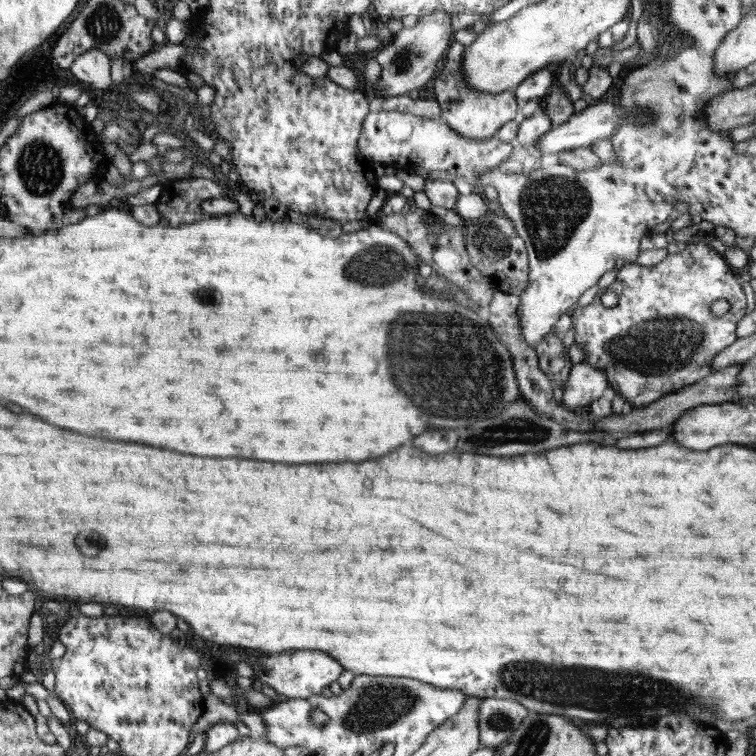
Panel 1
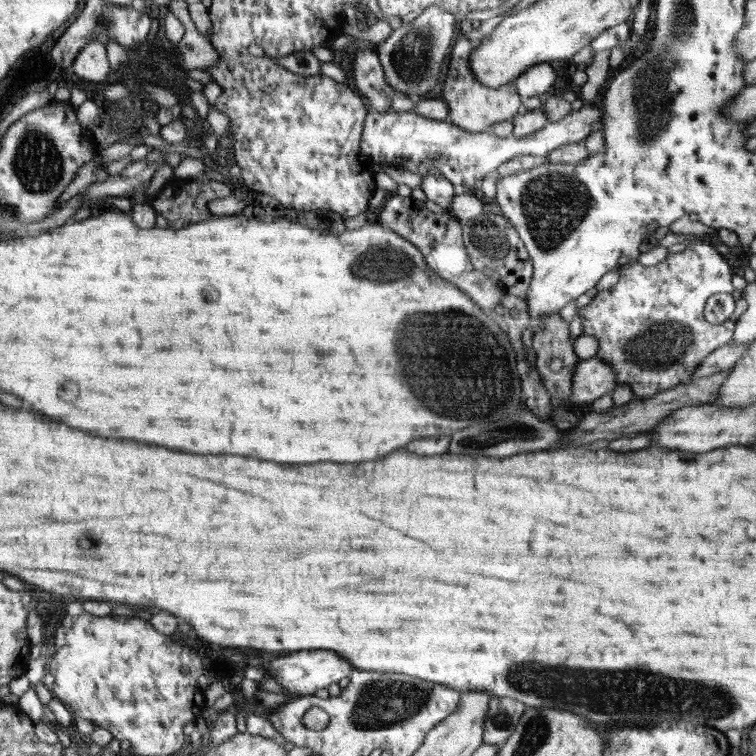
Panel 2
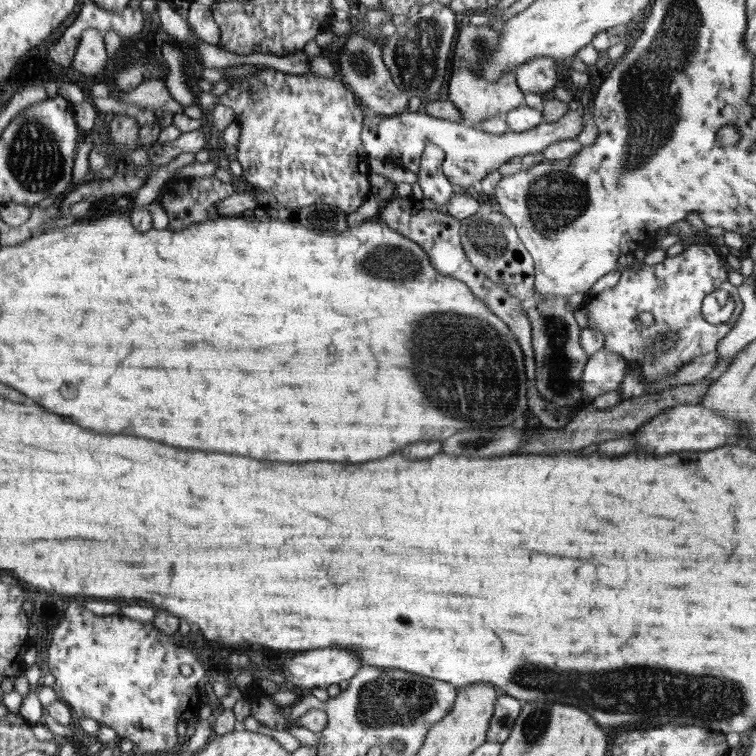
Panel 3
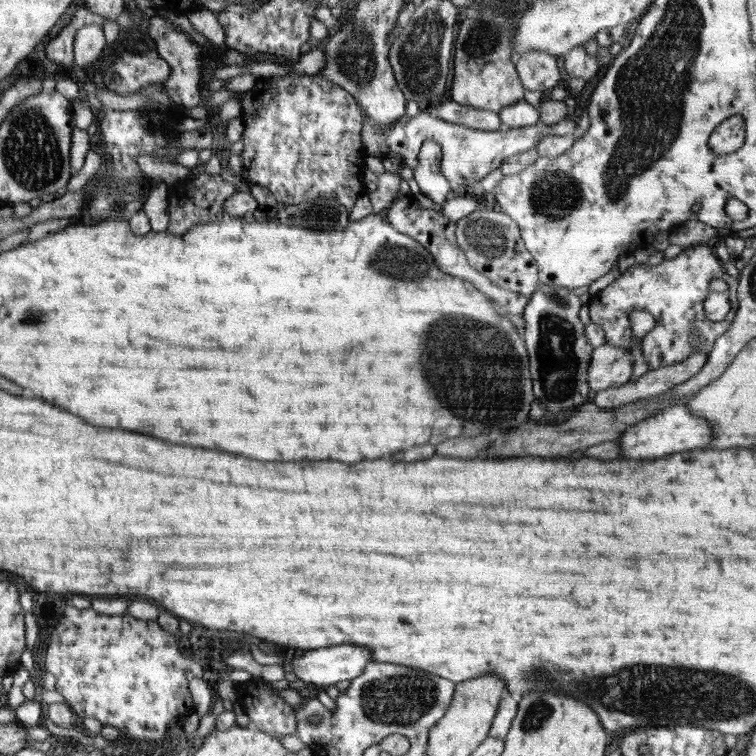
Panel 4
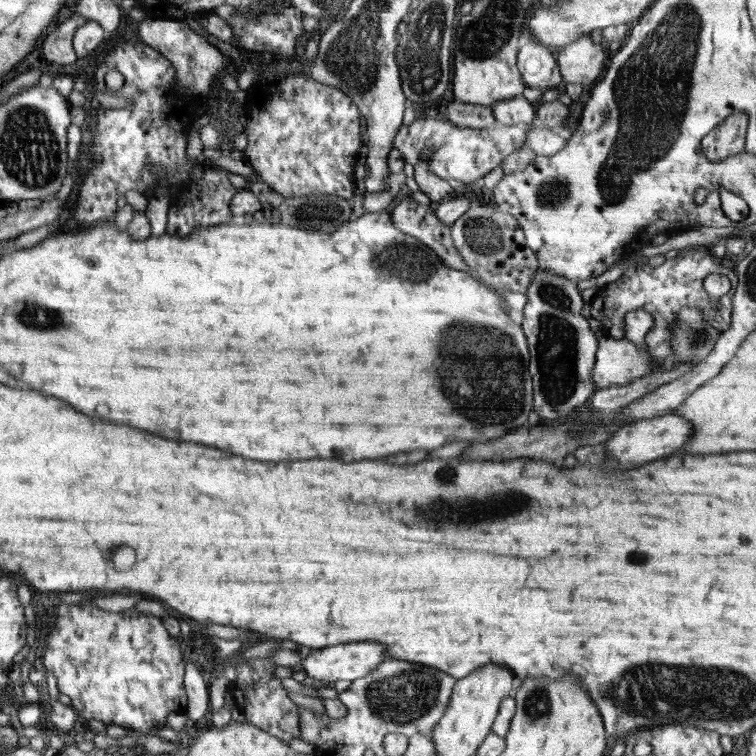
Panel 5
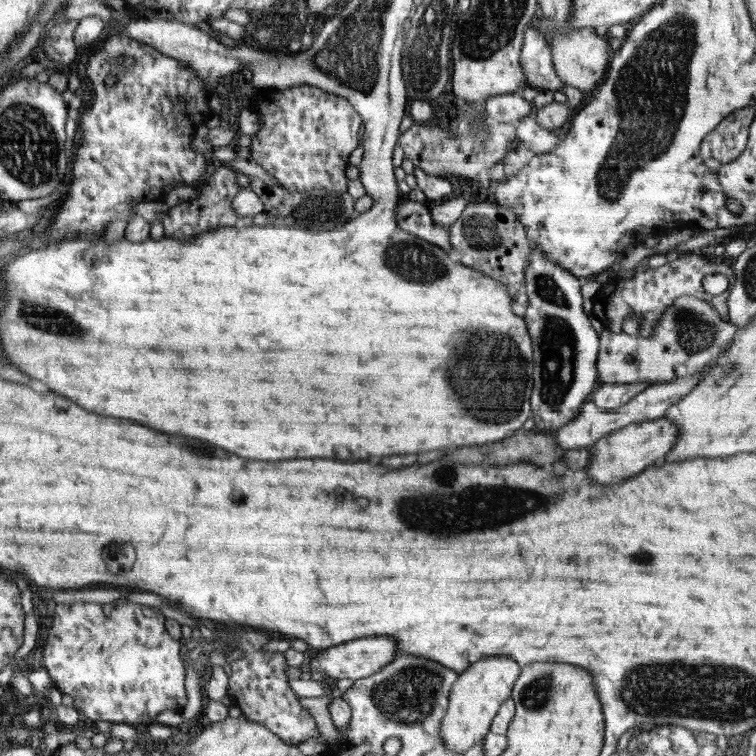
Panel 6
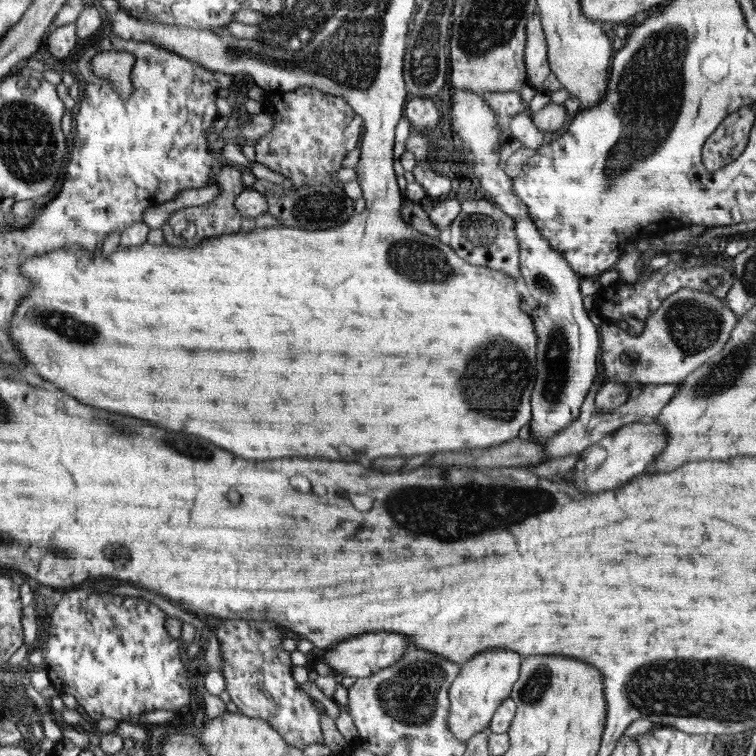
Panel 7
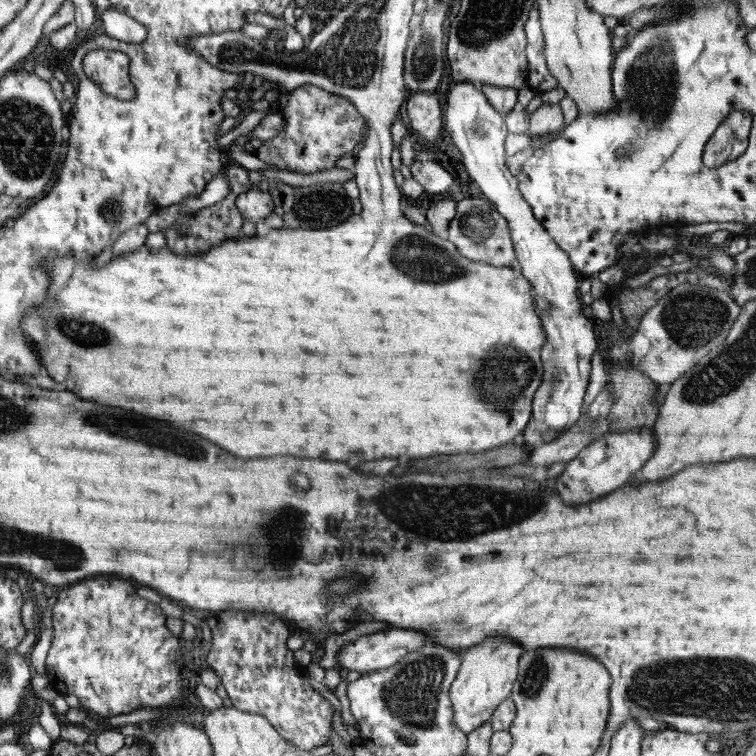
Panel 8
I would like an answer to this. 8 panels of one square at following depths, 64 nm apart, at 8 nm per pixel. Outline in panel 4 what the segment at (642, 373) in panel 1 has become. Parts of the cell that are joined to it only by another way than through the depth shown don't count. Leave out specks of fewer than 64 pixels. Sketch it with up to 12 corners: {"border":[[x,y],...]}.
{"border":[[714,246],[635,263],[588,303],[629,354],[634,310],[649,370],[708,353],[730,328],[703,307],[722,278]]}

